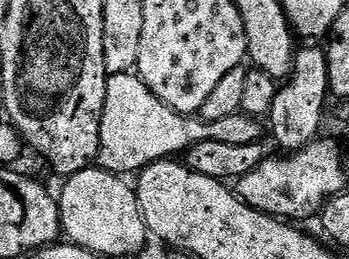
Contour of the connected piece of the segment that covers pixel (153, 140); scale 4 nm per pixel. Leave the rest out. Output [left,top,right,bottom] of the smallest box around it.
[99,72,261,175]

